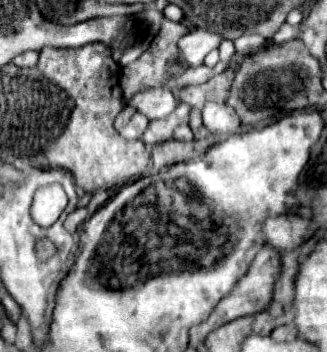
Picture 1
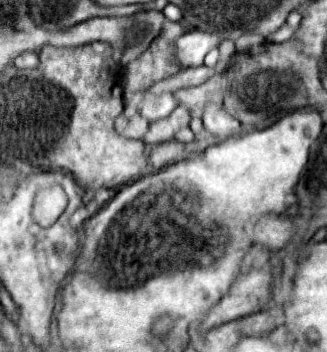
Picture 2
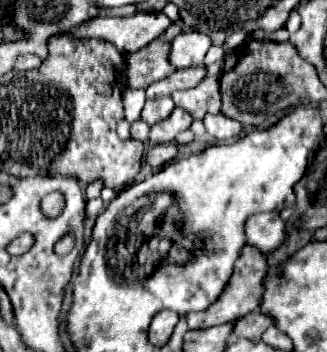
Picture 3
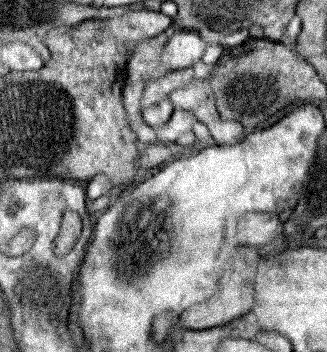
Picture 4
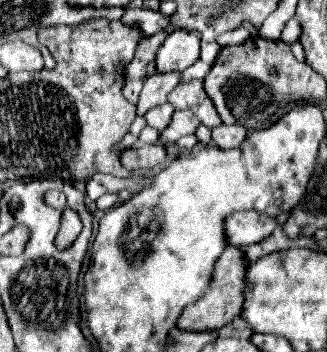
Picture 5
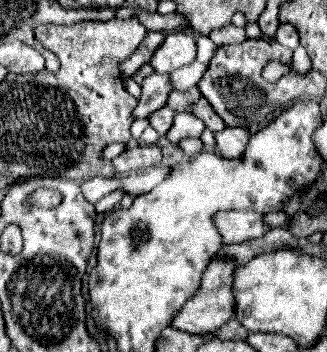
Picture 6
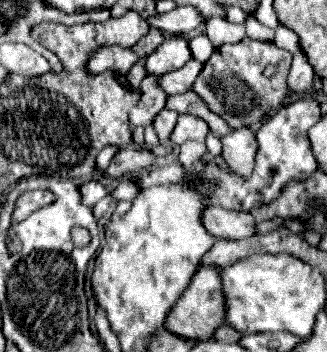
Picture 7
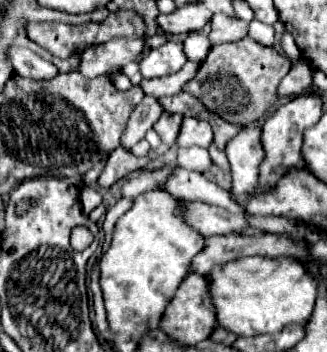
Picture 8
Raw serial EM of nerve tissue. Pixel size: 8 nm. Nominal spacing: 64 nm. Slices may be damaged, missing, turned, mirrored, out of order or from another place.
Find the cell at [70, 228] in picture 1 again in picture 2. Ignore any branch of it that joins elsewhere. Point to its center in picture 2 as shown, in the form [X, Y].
[87, 211]

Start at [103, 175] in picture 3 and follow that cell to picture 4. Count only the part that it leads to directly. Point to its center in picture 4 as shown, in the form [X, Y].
[66, 121]

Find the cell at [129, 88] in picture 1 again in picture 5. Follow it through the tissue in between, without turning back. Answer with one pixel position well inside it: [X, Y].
[145, 65]

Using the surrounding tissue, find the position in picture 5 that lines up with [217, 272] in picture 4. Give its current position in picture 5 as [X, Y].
[217, 272]

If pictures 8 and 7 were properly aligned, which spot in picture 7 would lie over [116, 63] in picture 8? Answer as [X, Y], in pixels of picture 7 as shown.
[116, 63]

